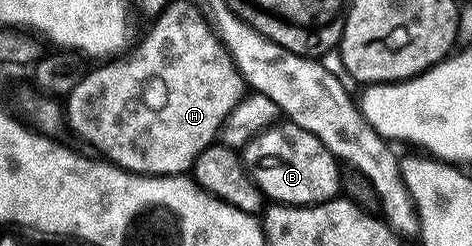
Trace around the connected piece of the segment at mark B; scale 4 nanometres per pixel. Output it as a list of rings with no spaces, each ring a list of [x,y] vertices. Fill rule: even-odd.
[[[289,121],[264,129],[241,148],[242,163],[267,200],[287,205],[324,203],[340,191],[340,163],[312,133]]]

